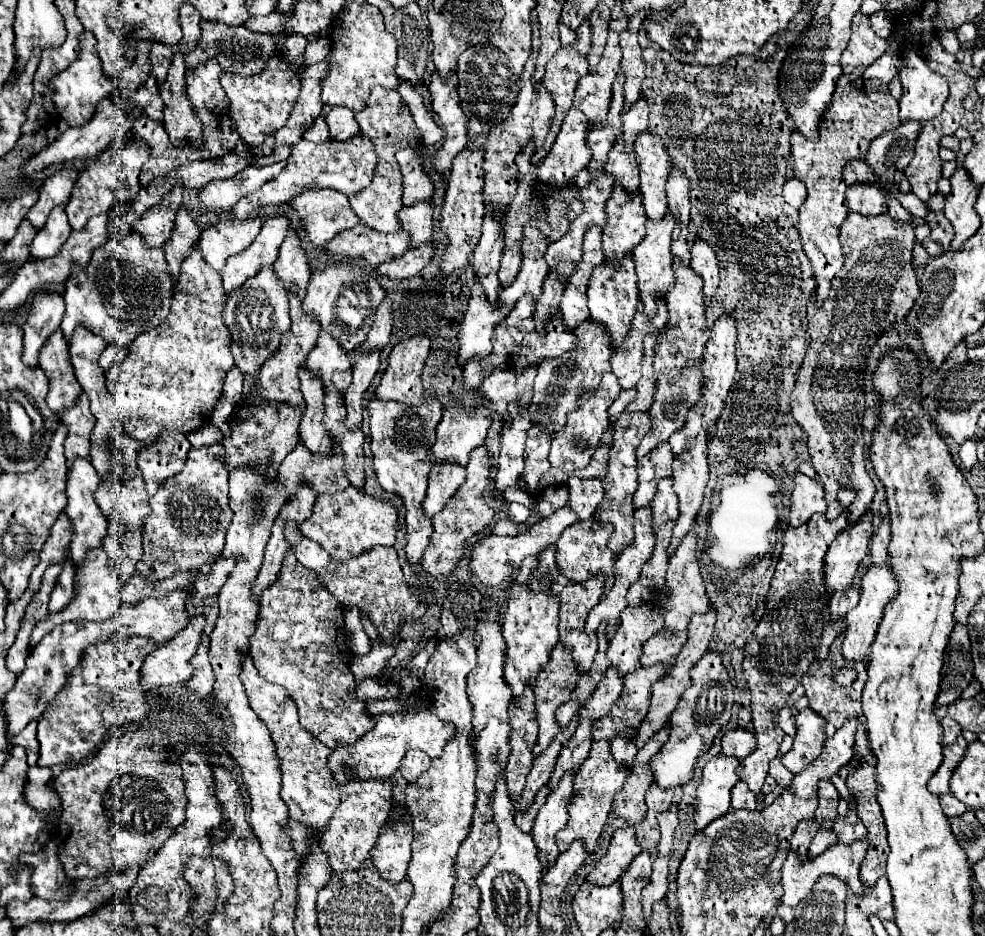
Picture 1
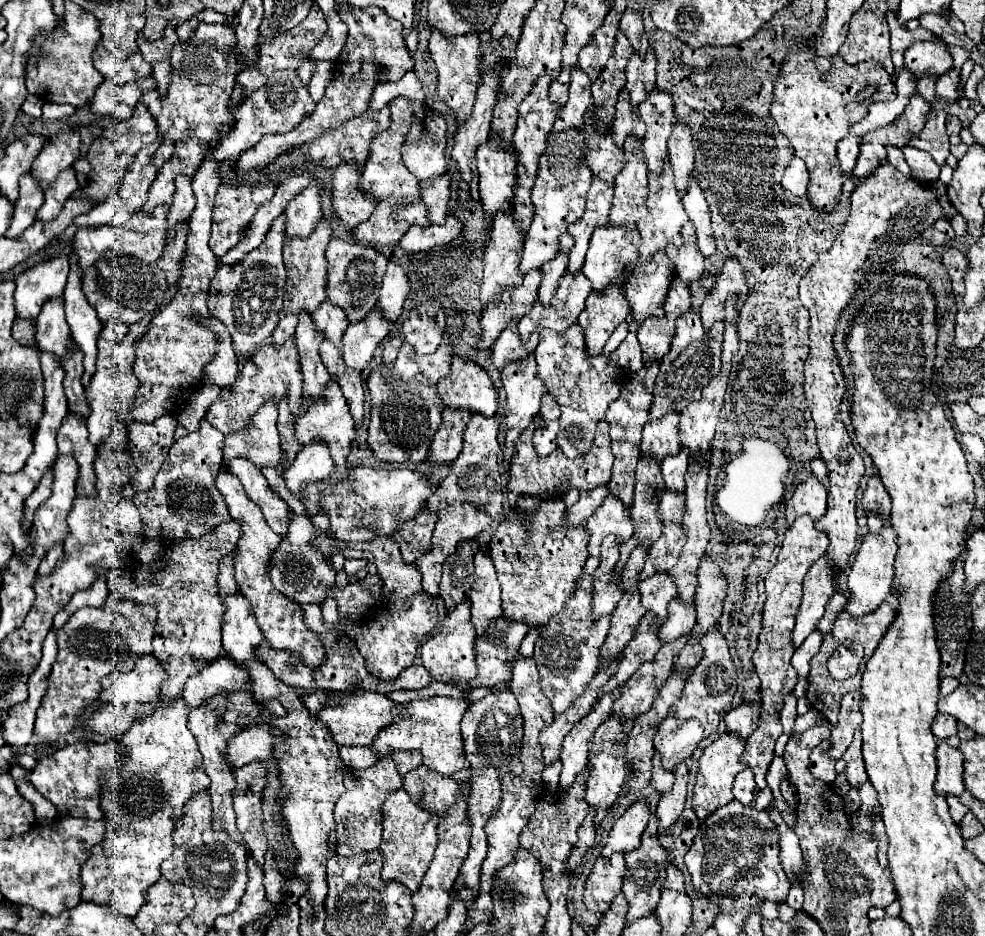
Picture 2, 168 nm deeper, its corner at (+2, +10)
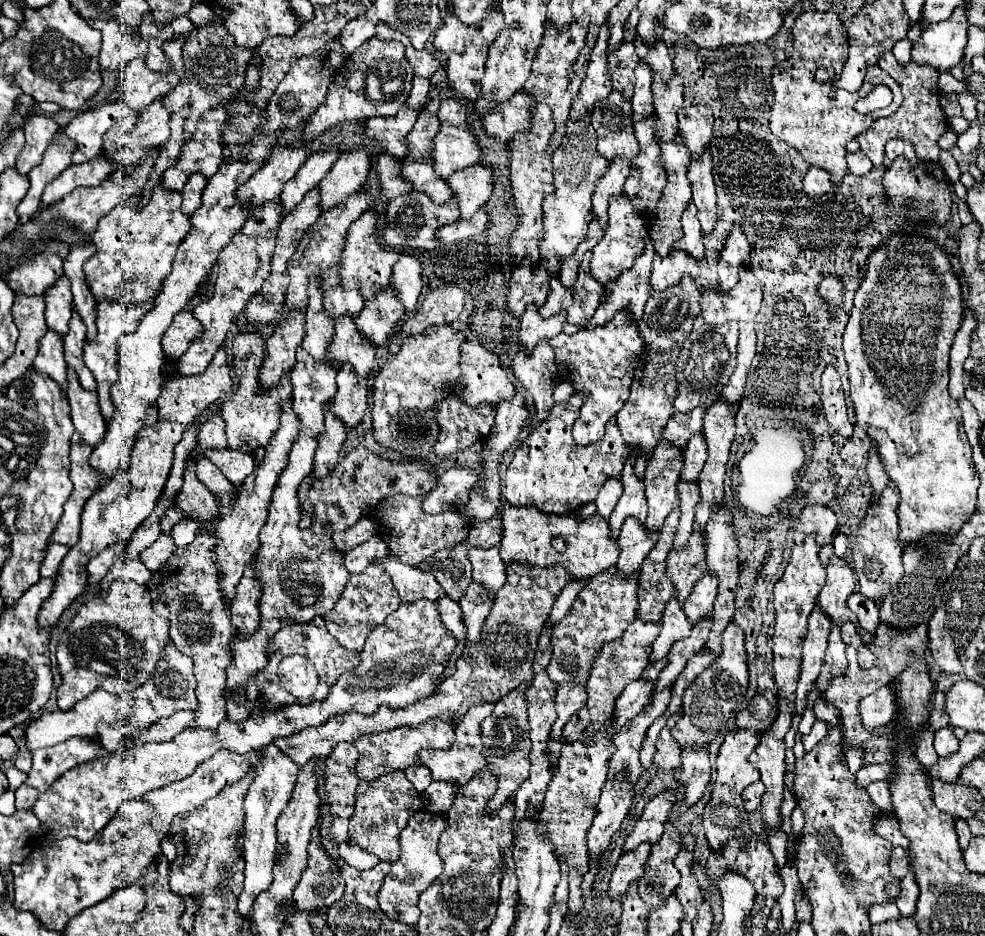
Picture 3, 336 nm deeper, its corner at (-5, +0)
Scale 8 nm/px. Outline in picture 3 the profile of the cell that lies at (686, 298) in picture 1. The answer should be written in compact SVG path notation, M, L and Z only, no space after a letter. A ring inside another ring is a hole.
M689 202L689 206L683 210L681 228L683 228L683 238L673 246L685 252L691 252L691 256L695 256L697 260L703 260L703 236L701 236L701 226L699 226L693 202Z

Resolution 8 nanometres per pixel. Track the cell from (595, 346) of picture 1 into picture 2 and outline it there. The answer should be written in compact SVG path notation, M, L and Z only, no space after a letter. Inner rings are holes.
M592 292L586 300L584 312L578 316L578 326L584 332L588 356L600 356L604 344L620 322L628 316L628 302L624 294L596 294Z

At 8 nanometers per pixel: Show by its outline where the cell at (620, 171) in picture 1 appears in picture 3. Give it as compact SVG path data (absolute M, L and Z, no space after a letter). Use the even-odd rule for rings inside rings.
M639 64L635 68L635 92L631 98L633 104L633 120L643 120L653 114L653 92L651 92L651 70L647 64Z

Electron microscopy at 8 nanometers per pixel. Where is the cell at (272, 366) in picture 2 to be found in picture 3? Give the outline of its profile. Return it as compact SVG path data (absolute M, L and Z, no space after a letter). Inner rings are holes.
M287 312L285 318L277 322L273 336L267 340L267 358L261 368L263 388L273 388L279 384L279 378L295 366L295 350L305 336L303 312Z

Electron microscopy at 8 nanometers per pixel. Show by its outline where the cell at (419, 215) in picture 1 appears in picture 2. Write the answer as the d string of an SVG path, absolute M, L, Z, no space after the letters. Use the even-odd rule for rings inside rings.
M436 176L430 182L420 182L420 200L426 206L430 224L444 224L446 202L450 198L450 178Z

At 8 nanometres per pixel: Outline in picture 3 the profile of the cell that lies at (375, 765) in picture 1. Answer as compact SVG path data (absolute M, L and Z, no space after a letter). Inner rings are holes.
M479 704L475 708L469 708L467 716L461 720L459 726L455 726L455 734L457 740L449 750L423 750L419 752L421 756L421 764L425 764L431 774L433 780L443 780L443 782L451 782L451 784L467 784L467 780L471 780L473 772L483 768L485 758L483 758L483 740L481 740L481 722L491 716L495 704Z

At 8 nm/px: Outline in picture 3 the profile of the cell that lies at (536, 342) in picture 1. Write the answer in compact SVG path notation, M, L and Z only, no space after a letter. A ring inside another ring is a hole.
M592 253L584 254L581 262L581 270L573 286L565 288L559 280L559 276L551 274L549 282L549 298L541 306L541 316L549 318L557 314L559 310L567 310L567 322L575 326L587 326L595 310L599 308L601 300L605 298L605 286L599 284L587 270Z

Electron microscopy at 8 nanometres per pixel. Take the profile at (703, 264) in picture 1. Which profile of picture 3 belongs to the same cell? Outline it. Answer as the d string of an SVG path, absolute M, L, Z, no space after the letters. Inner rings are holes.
M705 148L703 154L689 166L689 182L693 188L693 202L697 206L697 218L703 232L711 232L717 222L715 204L715 182L713 182L713 162L711 152Z

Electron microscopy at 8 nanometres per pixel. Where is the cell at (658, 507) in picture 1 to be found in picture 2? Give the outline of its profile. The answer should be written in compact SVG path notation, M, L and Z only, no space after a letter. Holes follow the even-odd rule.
M682 450L678 456L668 456L660 464L660 468L662 468L666 490L674 494L682 494L684 492L684 474L688 468L688 454L684 454Z

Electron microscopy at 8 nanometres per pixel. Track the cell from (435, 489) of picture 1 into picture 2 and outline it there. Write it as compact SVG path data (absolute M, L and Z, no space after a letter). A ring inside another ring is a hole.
M444 410L442 412L442 426L434 434L428 462L430 466L442 466L452 464L460 450L462 450L462 434L468 426L470 414L468 410Z

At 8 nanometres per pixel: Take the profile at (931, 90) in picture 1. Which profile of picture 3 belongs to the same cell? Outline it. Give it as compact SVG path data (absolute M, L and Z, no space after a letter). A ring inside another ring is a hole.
M961 4L947 20L925 24L921 38L911 48L911 58L919 64L931 64L939 72L959 64L967 46L967 10L967 4Z

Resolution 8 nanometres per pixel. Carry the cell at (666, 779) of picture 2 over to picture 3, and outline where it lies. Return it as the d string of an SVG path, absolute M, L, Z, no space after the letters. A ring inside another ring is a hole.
M681 710L675 712L671 720L667 720L665 728L663 728L661 734L659 734L653 762L655 762L661 770L679 770L679 764L681 764L681 746L673 740L673 736L671 736L671 732L669 732L669 730L677 724L679 718L681 718Z

